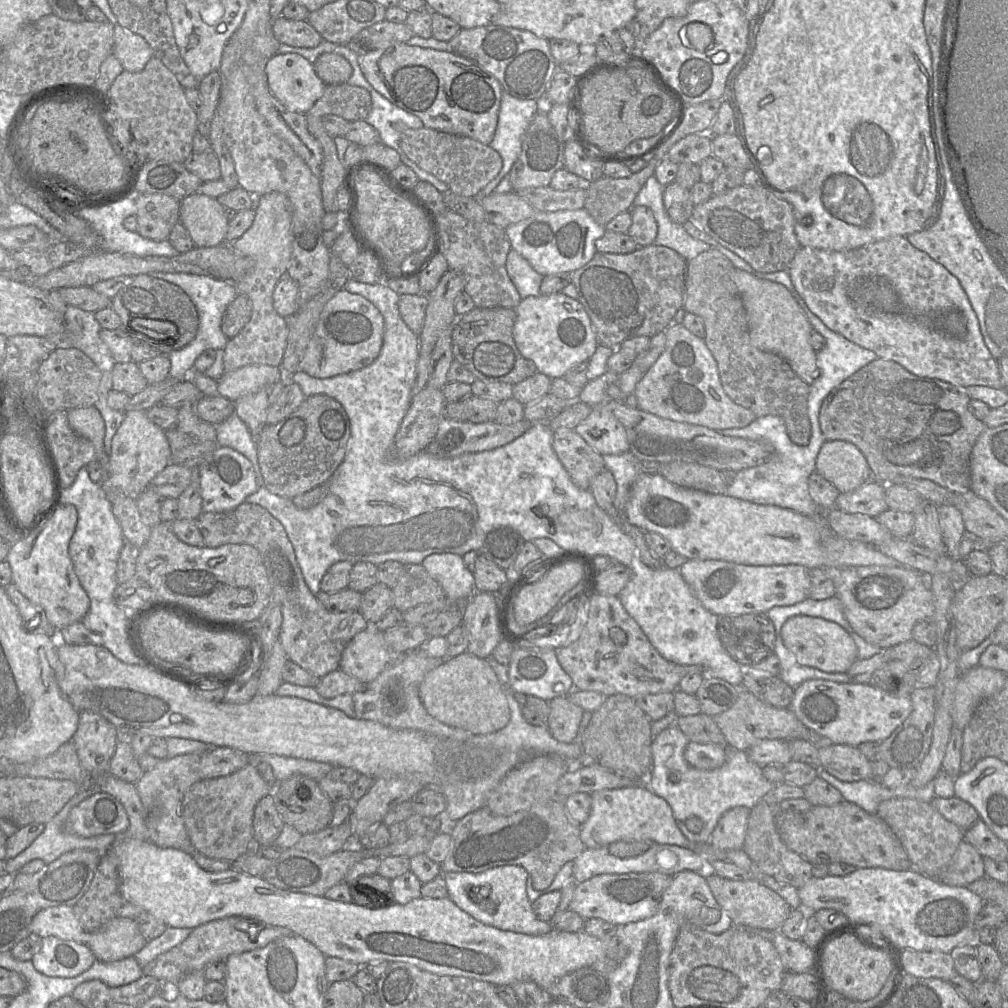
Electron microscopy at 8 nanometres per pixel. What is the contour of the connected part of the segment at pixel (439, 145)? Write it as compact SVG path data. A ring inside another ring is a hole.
M431 128L407 129L400 138L400 147L421 169L446 183L450 191L467 197L478 193L500 172L503 161L490 145L473 138Z

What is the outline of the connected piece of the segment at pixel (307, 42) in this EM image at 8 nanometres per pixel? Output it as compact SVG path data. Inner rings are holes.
M282 15L273 19L272 31L281 44L292 47L314 48L323 41L307 20L290 20Z

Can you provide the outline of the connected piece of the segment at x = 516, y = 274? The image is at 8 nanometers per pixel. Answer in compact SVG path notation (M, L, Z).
M513 249L507 255L506 270L521 299L540 295L544 276L536 272L530 263Z

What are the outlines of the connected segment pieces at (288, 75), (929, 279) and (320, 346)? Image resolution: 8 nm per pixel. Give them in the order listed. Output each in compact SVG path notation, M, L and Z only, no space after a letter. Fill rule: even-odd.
M296 53L280 54L271 57L266 66L267 84L274 95L288 110L305 114L323 95L326 84L318 77L314 65Z
M894 236L846 251L829 251L802 247L793 258L788 273L796 292L804 300L808 309L826 327L856 345L873 351L878 356L878 359L891 360L918 377L938 379L965 388L970 386L987 386L1003 389L998 361L991 355L984 343L978 318L960 282L944 266L934 261L925 252L912 246L906 237Z
M340 290L323 308L300 363L300 370L319 379L360 370L378 357L383 337L384 318L381 312L362 295Z

